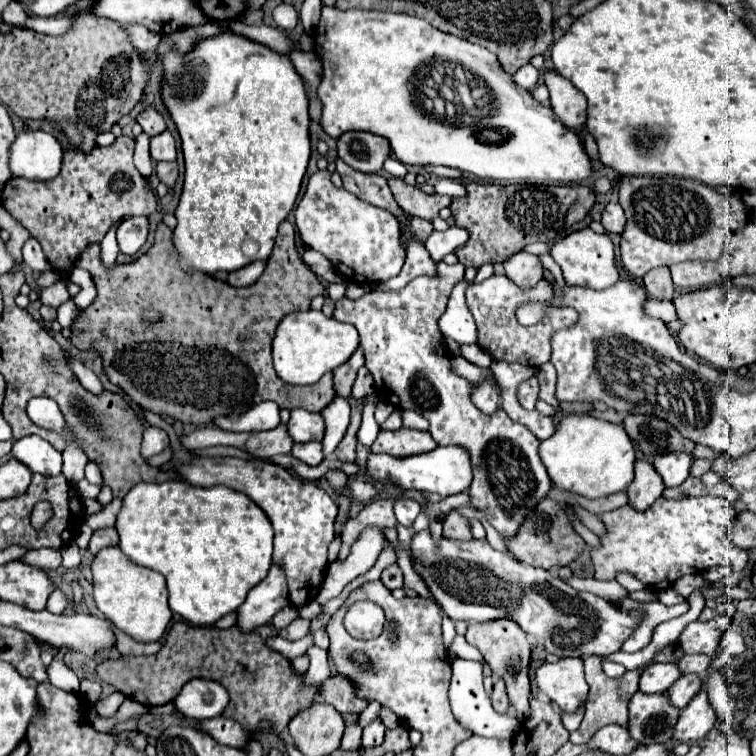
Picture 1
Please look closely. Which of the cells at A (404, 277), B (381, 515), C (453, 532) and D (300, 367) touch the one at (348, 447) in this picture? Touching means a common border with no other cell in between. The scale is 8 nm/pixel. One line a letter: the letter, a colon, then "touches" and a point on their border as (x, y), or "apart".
A: apart
B: apart
C: apart
D: apart

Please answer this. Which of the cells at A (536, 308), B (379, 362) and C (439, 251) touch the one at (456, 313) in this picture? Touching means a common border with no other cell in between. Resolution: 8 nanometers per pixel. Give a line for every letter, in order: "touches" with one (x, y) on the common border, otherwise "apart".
A: apart
B: touches (445, 309)
C: apart

